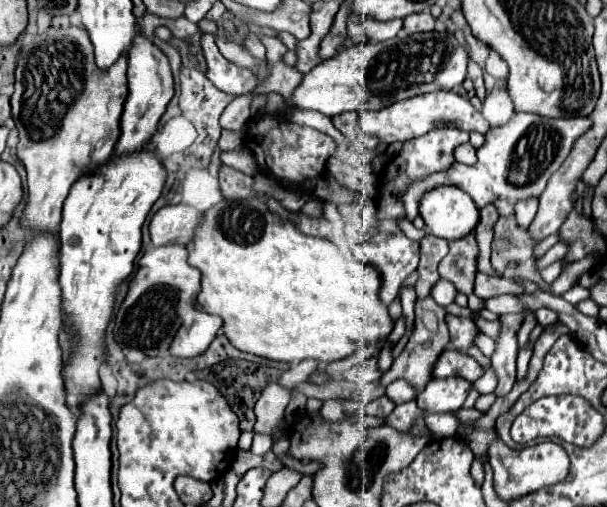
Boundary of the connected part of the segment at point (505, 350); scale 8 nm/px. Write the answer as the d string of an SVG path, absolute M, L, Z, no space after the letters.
M505 315L501 317L503 331L497 341L497 349L491 357L495 375L497 375L497 389L495 395L507 395L515 385L515 359L517 359L517 331L523 323L523 315Z

